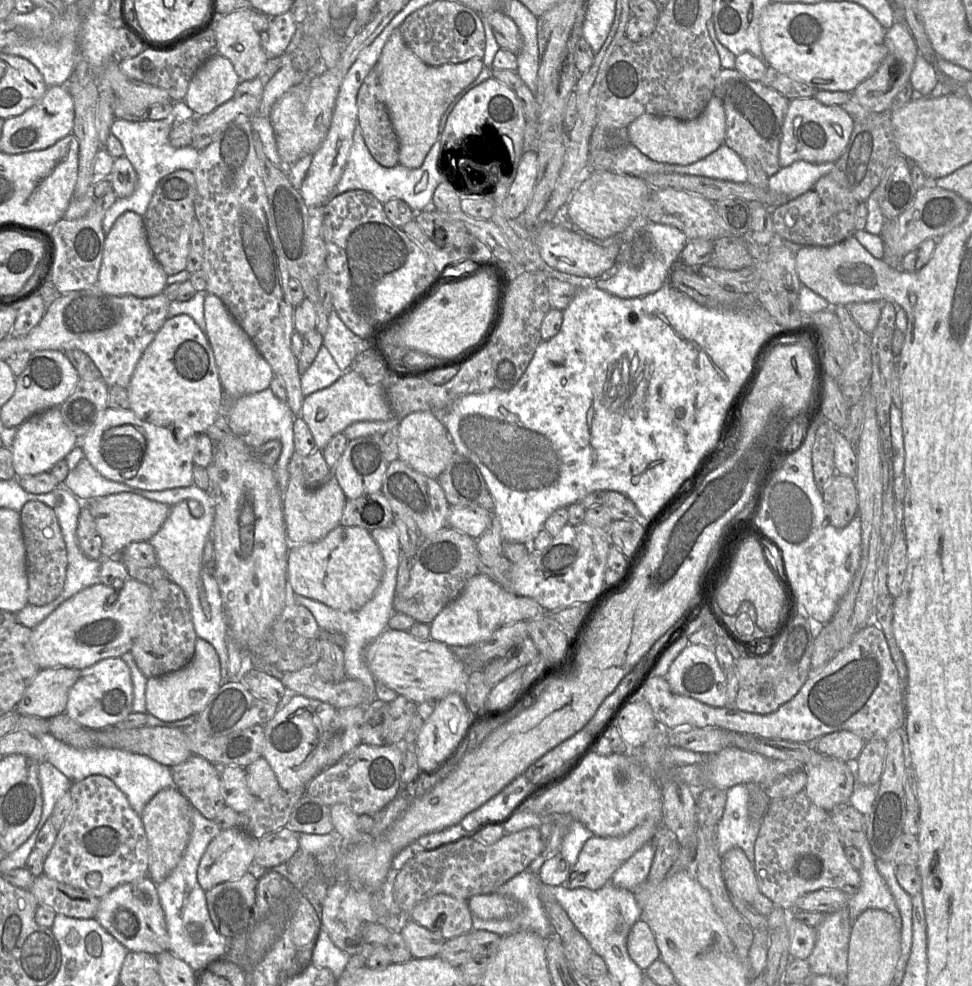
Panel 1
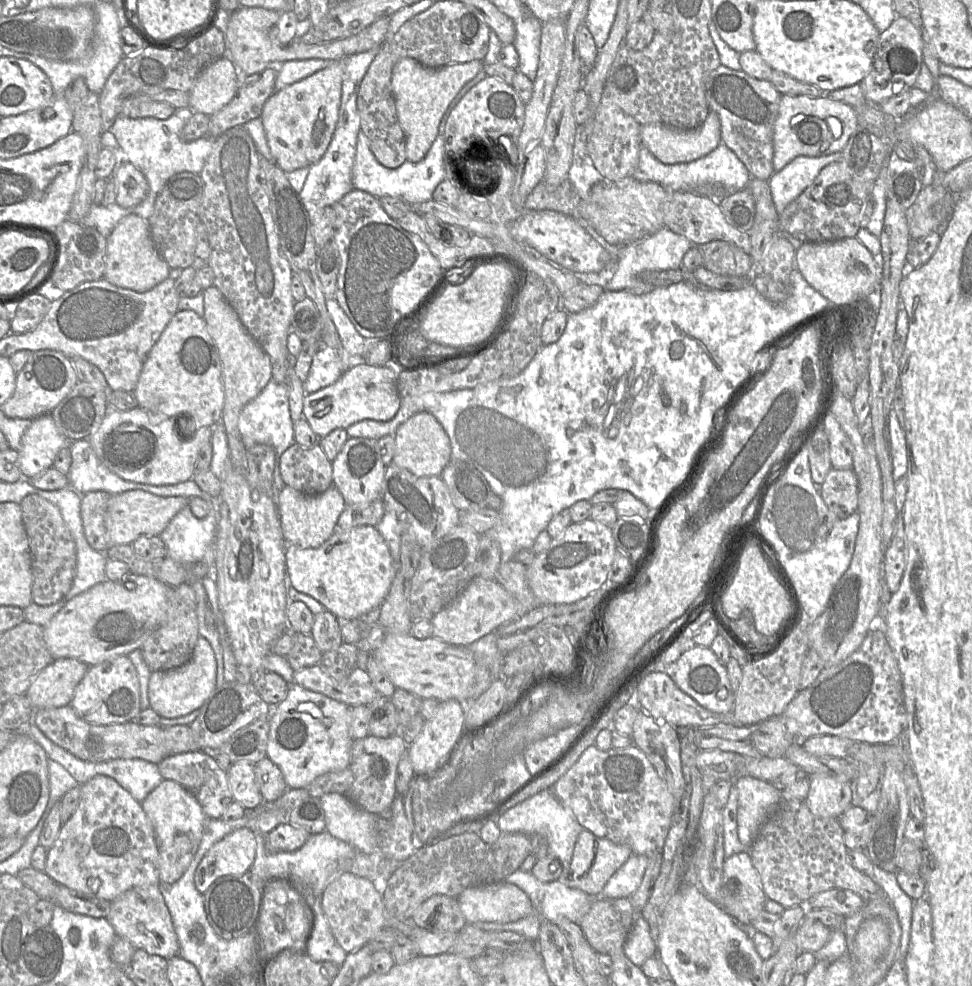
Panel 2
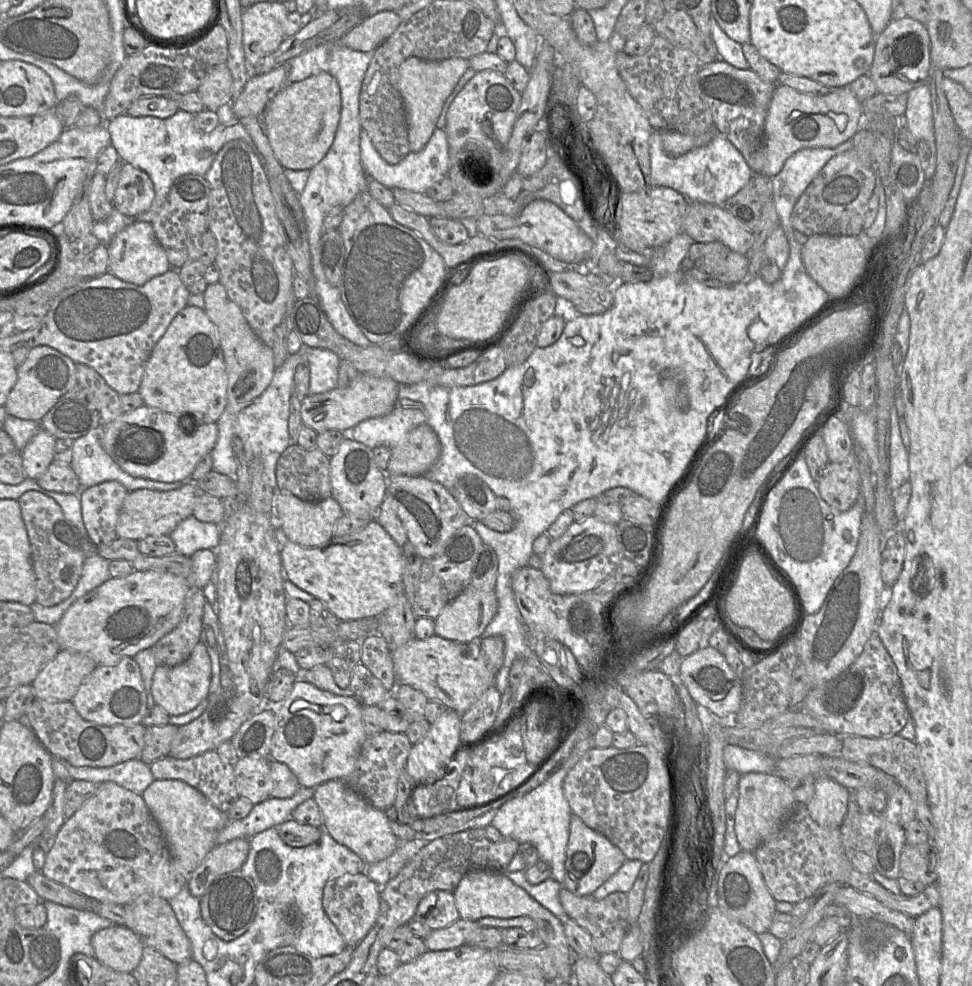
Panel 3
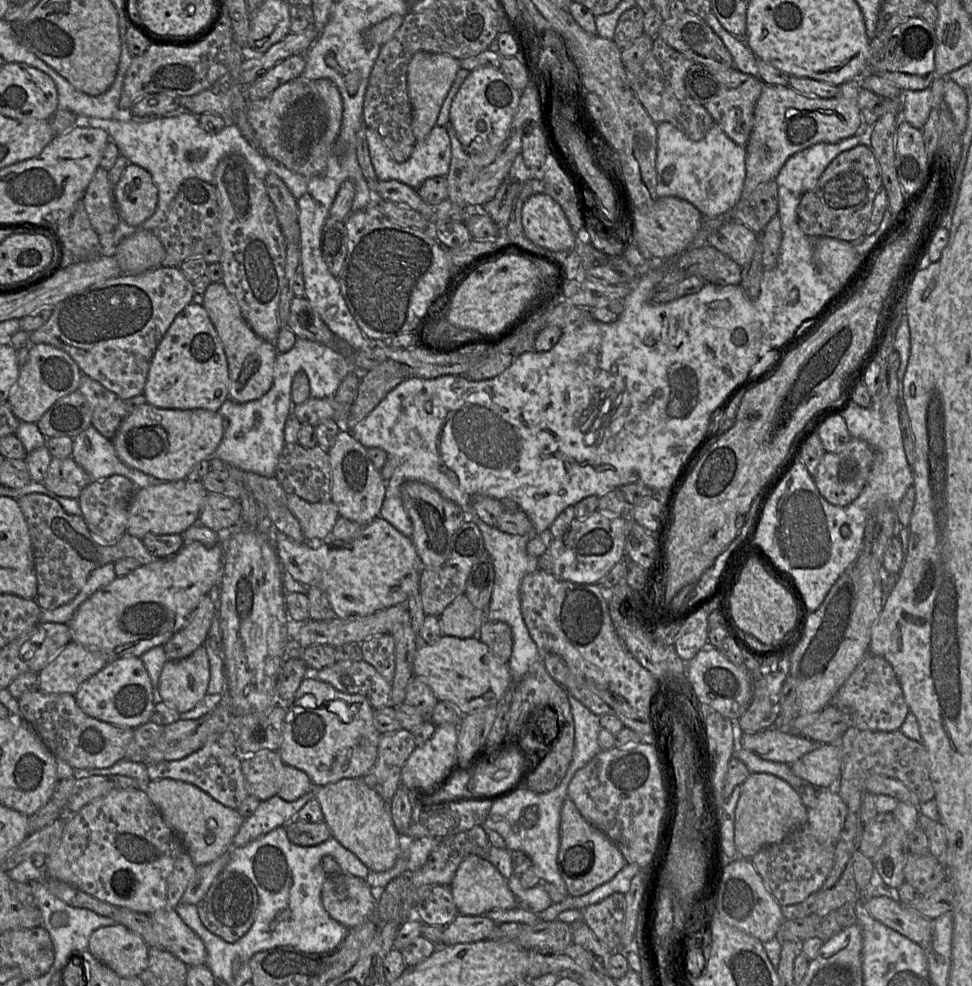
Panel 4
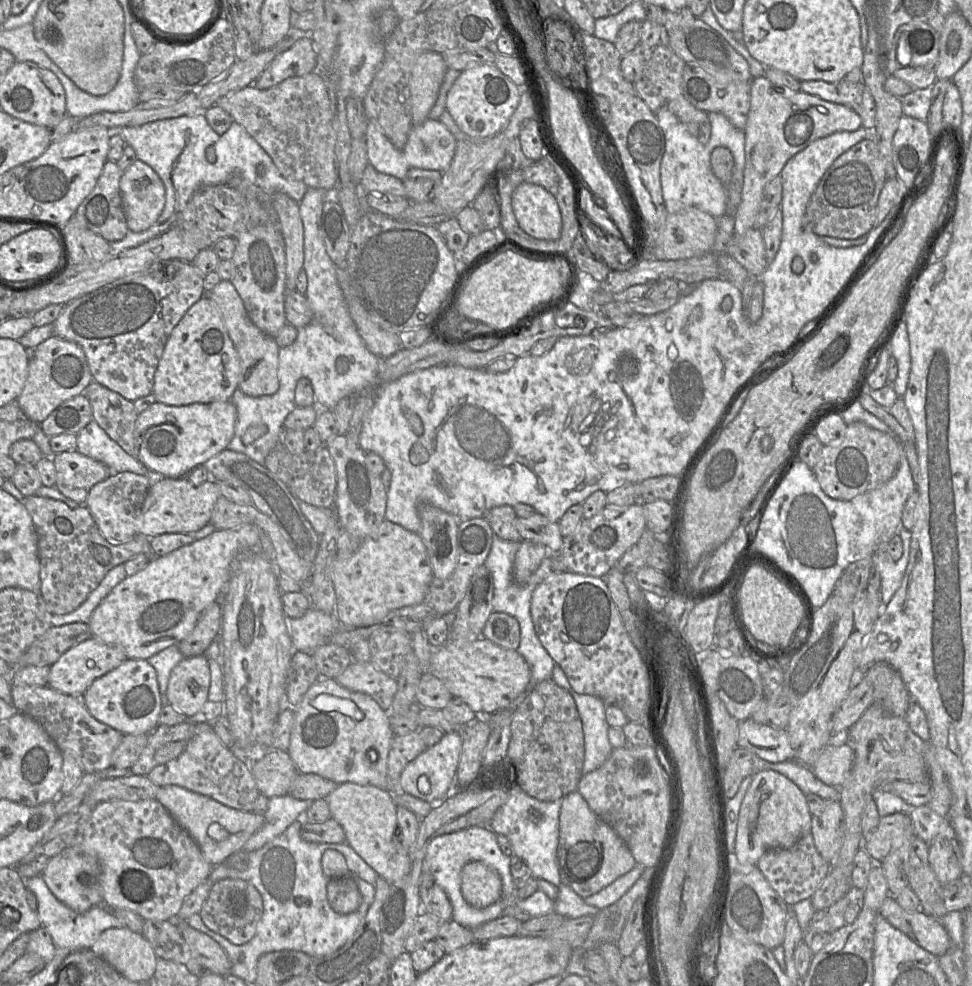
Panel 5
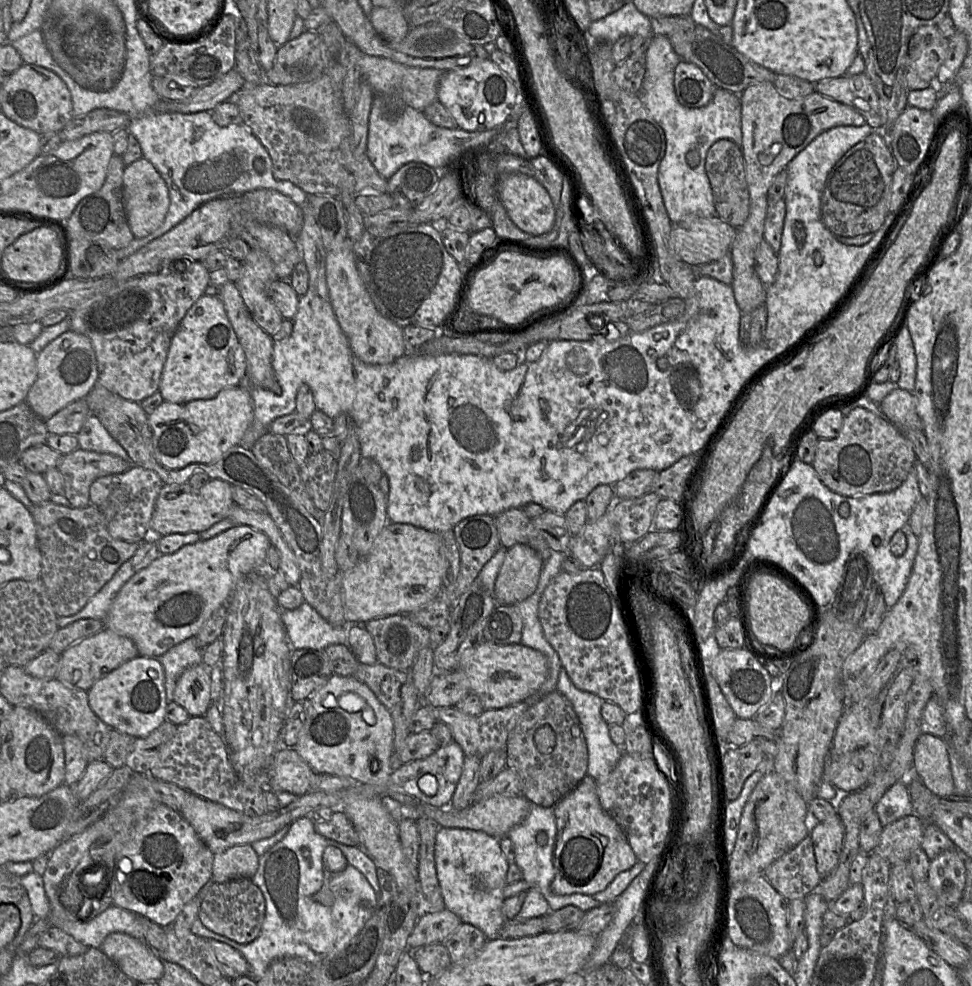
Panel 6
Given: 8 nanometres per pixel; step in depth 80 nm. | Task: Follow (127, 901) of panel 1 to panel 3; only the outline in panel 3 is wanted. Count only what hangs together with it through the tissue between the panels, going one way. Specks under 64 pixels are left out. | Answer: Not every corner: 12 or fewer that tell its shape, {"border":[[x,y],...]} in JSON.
{"border":[[141,895],[126,926],[175,964],[192,947],[169,901]]}

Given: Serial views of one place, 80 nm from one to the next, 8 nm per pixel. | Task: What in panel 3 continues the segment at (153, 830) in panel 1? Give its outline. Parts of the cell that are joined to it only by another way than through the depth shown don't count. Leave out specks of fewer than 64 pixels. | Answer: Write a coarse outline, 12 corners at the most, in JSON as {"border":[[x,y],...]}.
{"border":[[181,780],[142,798],[173,868],[190,877],[217,845],[226,813]]}

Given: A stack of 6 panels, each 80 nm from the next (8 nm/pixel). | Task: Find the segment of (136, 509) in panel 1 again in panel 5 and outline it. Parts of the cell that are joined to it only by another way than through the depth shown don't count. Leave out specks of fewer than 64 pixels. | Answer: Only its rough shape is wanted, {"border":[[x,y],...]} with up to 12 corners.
{"border":[[157,478],[139,534],[194,533],[210,523],[213,478]]}

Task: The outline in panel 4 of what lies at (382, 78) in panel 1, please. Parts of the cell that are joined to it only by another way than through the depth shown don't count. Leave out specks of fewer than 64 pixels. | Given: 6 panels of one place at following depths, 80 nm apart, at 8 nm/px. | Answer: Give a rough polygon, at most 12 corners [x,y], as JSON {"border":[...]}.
{"border":[[419,51],[407,68],[416,141],[436,125],[460,68],[447,54]]}

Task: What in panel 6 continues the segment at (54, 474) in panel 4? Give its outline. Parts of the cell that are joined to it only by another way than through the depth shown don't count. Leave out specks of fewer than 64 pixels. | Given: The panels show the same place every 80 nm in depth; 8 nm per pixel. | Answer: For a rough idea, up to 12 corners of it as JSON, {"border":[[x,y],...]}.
{"border":[[77,447],[57,468],[73,508],[90,503],[90,486],[131,466],[118,456]]}

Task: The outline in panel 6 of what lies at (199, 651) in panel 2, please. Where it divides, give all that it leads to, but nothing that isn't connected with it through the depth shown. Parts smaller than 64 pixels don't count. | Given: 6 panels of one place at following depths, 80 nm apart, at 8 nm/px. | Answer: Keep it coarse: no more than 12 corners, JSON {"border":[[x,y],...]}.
{"border":[[205,664],[187,668],[177,680],[173,701],[191,717],[211,704]]}

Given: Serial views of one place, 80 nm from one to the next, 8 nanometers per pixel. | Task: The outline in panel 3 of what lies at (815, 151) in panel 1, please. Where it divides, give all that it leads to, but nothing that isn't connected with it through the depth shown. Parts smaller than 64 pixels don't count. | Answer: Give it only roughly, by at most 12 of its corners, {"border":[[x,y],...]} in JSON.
{"border":[[776,85],[764,123],[773,178],[799,150],[837,147],[862,121],[848,86]]}

